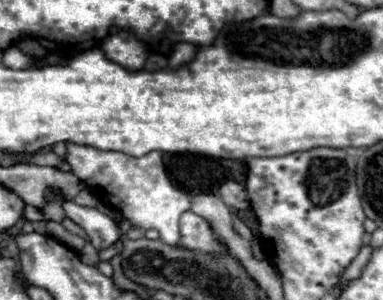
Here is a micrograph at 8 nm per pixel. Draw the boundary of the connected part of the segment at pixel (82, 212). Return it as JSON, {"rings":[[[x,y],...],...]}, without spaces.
{"rings":[[[48,188],[46,194],[52,196],[52,198],[62,198],[62,208],[64,208],[66,216],[68,216],[74,224],[78,224],[82,230],[86,230],[90,242],[92,242],[98,250],[112,246],[112,244],[120,238],[120,230],[118,230],[116,220],[112,220],[112,218],[106,216],[104,212],[100,212],[100,210],[96,210],[96,208],[80,206],[80,204],[76,204],[74,200],[66,200],[64,194],[62,194],[60,190],[54,190],[54,188]]]}

